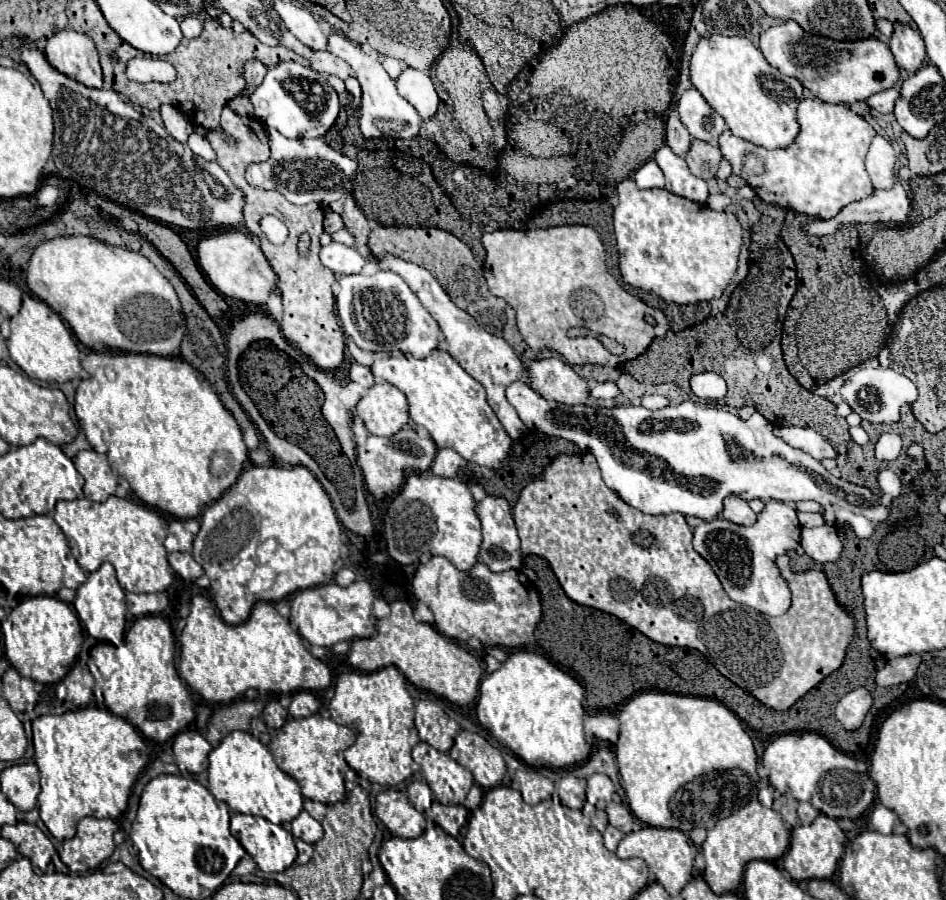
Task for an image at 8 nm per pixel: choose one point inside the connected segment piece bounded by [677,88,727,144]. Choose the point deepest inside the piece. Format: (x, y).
(703, 123)

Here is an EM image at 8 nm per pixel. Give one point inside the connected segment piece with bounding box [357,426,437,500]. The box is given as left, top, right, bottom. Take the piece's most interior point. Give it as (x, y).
(384, 461)

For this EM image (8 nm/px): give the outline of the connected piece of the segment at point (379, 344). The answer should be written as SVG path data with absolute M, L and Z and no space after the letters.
M377 270L373 274L353 274L339 280L335 294L337 316L347 336L367 352L405 352L417 358L429 356L439 348L441 328L437 320L427 312L419 298L411 292L405 280L389 270Z

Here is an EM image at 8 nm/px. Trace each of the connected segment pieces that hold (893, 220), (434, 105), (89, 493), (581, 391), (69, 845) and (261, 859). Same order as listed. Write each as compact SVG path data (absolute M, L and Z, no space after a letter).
M895 186L893 190L877 190L865 200L853 202L845 206L837 216L829 220L817 220L805 226L807 234L827 236L833 234L843 224L887 224L887 226L903 226L907 224L911 214L911 200L903 186Z
M407 68L397 78L397 90L407 102L411 102L415 106L415 110L419 112L421 118L435 116L435 112L439 108L439 96L437 96L433 80L429 78L427 72Z
M83 450L73 458L77 472L85 478L85 498L93 502L105 502L117 488L117 476L113 474L107 456L95 450Z
M559 358L531 362L527 366L527 376L531 388L547 400L569 406L587 406L591 402L587 380Z
M83 818L77 824L77 834L63 842L59 856L69 866L69 870L85 874L113 854L113 835L117 830L119 826L111 818Z
M233 814L231 834L241 842L247 854L253 856L259 870L263 872L283 872L297 858L291 832L261 816Z

